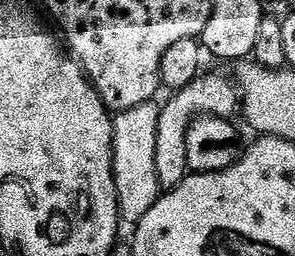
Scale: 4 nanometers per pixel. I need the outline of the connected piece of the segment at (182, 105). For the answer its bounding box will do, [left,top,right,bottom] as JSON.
[156,73,239,192]

